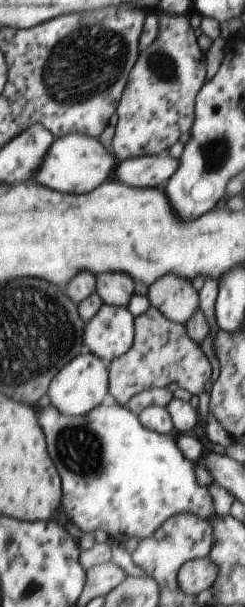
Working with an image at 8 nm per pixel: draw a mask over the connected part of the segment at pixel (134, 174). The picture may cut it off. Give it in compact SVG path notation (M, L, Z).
M162 152L154 156L119 161L115 173L127 185L163 187L163 183L173 176L179 167L179 159Z

